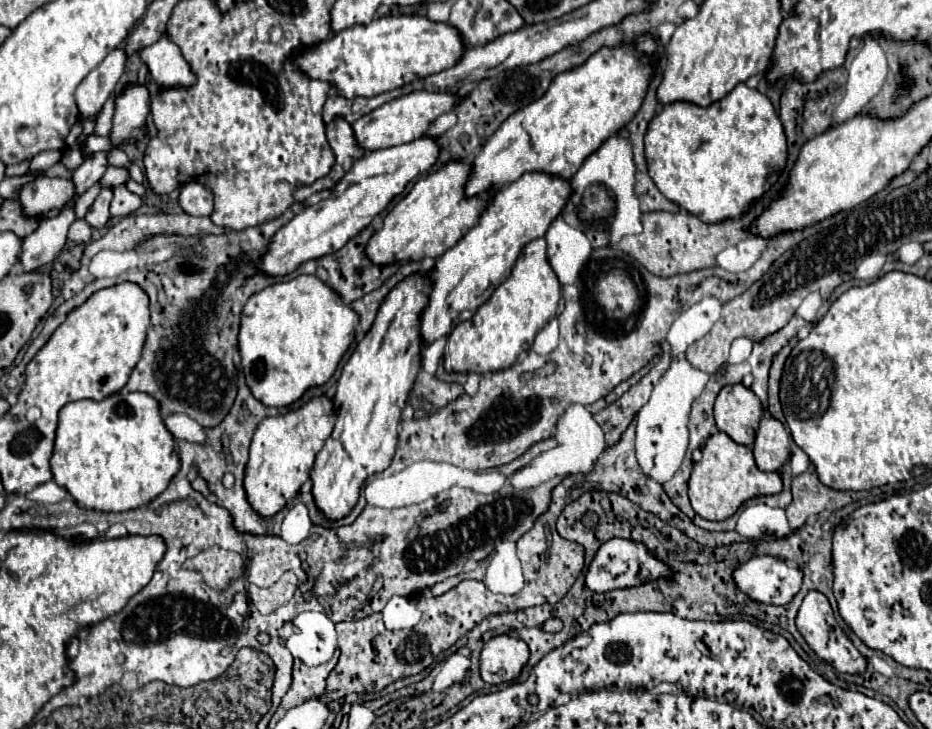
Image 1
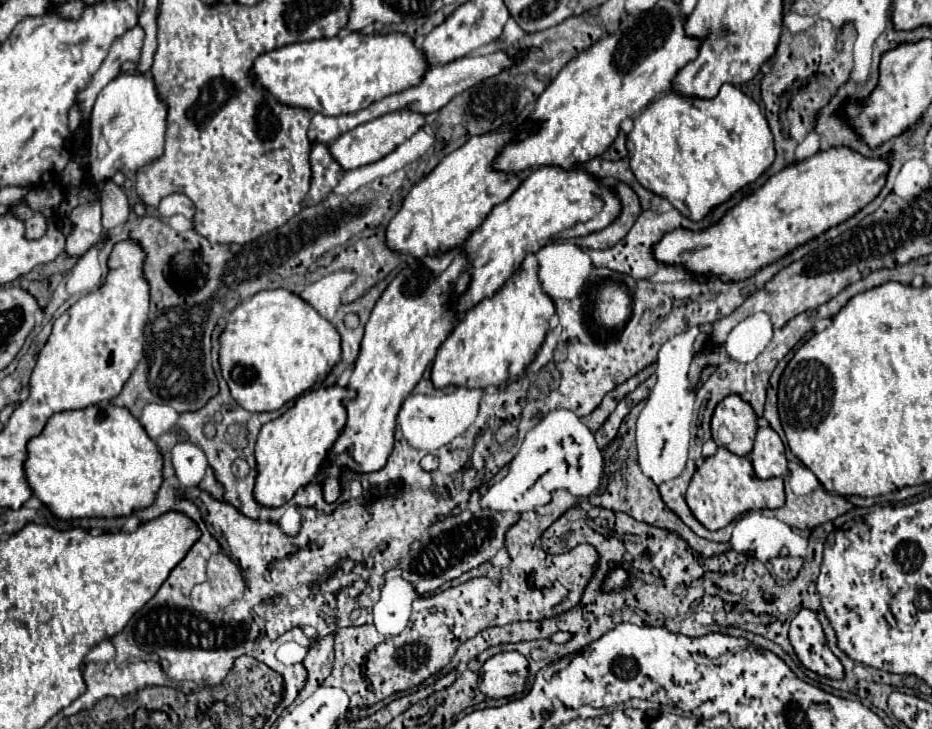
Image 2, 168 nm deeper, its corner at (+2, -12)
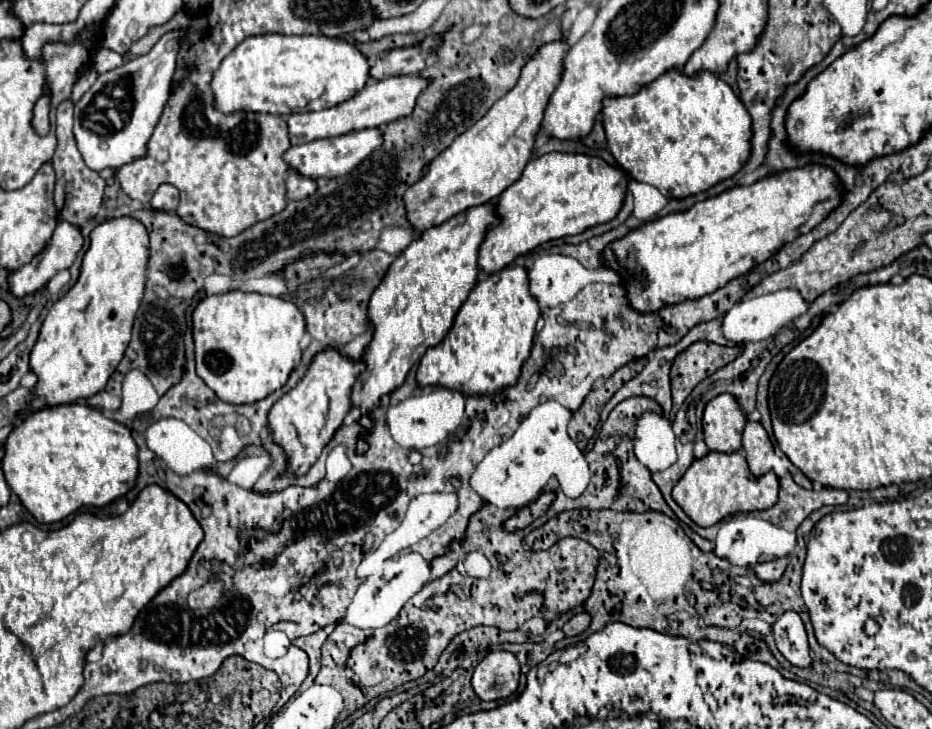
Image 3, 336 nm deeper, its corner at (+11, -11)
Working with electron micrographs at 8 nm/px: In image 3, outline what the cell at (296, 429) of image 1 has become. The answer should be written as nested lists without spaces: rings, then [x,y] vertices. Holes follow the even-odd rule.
[[[334,349],[322,351],[312,361],[308,373],[300,383],[282,395],[268,411],[268,431],[276,445],[282,447],[288,471],[296,477],[306,475],[316,463],[326,443],[334,437],[336,429],[350,411],[350,393],[358,375],[364,371],[362,361],[352,361]]]

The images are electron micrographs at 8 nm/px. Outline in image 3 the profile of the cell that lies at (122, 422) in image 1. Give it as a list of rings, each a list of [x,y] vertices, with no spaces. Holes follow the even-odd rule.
[[[82,403],[48,407],[24,417],[8,435],[4,449],[4,477],[22,505],[40,523],[62,521],[80,507],[104,507],[118,497],[124,497],[138,479],[138,445],[132,439],[132,431],[126,425],[108,419],[102,411]]]

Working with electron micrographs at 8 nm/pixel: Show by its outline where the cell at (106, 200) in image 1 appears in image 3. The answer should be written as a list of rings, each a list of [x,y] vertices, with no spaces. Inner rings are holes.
[[[58,221],[58,227],[44,251],[40,251],[28,265],[10,273],[8,281],[12,293],[16,297],[24,297],[44,287],[58,271],[68,269],[74,263],[82,245],[84,237],[80,227],[68,221]]]

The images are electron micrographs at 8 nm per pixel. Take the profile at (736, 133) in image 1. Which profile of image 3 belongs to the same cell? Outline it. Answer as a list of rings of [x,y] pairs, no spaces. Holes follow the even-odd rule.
[[[672,69],[660,75],[656,81],[644,85],[636,95],[604,99],[602,123],[616,163],[632,179],[654,185],[668,199],[684,199],[708,191],[728,177],[734,177],[746,165],[752,151],[750,113],[734,95],[730,85],[710,71],[700,71],[694,77],[686,77]]]

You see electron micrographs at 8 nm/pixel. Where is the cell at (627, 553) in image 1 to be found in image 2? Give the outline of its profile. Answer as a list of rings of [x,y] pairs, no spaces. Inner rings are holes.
[[[615,566],[615,568],[611,568],[609,578],[607,578],[605,584],[603,584],[603,590],[605,590],[605,592],[611,592],[611,590],[623,588],[623,586],[627,586],[627,584],[629,584],[629,574],[627,574],[621,566]]]

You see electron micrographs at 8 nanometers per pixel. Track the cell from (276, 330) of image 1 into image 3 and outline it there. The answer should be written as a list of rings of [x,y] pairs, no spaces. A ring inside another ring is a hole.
[[[228,291],[202,299],[194,309],[196,371],[226,403],[256,403],[284,387],[302,359],[300,341],[306,335],[302,311],[280,297]]]

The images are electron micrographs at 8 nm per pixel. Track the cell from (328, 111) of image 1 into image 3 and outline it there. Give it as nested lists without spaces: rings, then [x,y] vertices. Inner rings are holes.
[[[392,75],[388,79],[372,81],[356,99],[350,99],[348,103],[342,103],[340,107],[332,107],[328,111],[314,111],[314,113],[296,113],[288,117],[288,131],[292,145],[308,143],[312,139],[326,139],[344,135],[348,131],[360,131],[364,127],[382,127],[396,119],[412,115],[416,107],[416,99],[420,93],[430,85],[430,79],[422,75]]]

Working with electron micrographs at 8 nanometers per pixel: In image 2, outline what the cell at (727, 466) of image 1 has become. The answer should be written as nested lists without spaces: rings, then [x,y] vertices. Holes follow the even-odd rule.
[[[719,448],[717,454],[709,456],[691,478],[691,484],[687,488],[687,504],[693,516],[707,530],[719,530],[725,528],[743,512],[761,508],[781,508],[785,504],[783,478],[761,480],[755,476],[753,466],[747,458],[735,456],[727,448]]]

